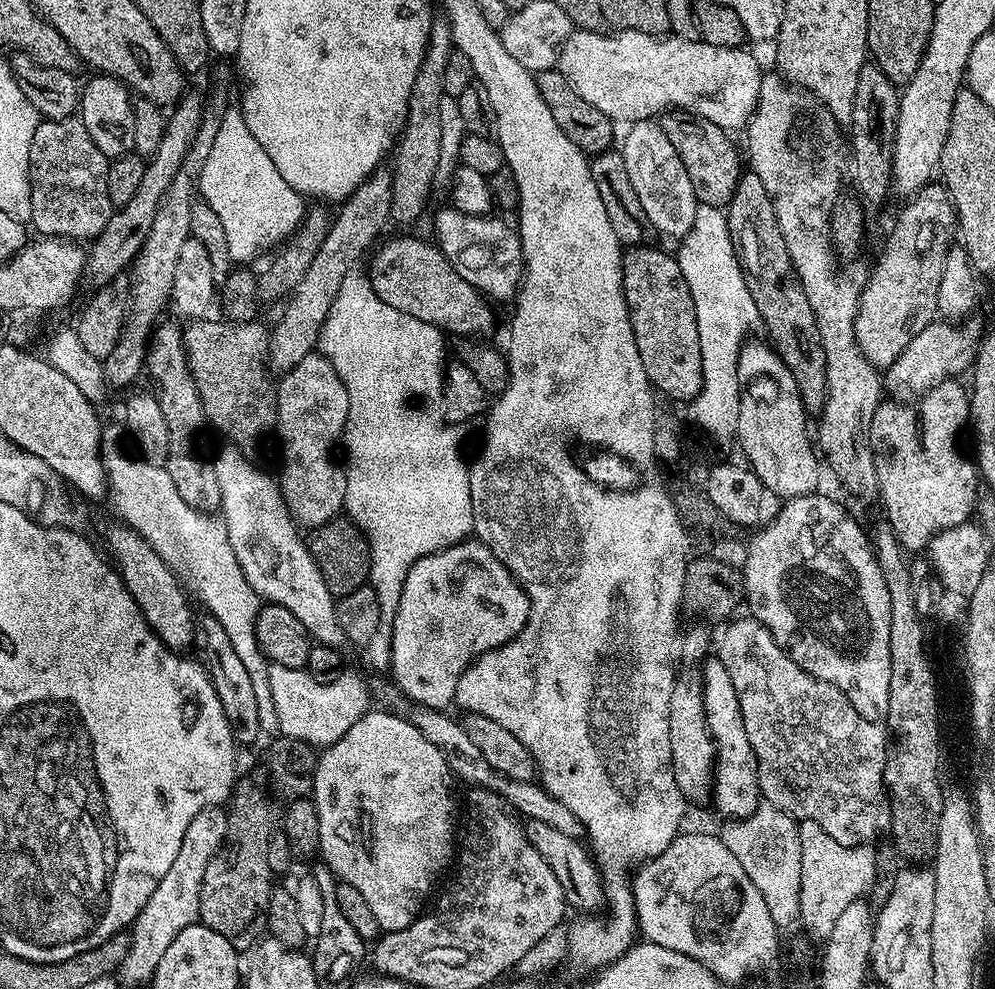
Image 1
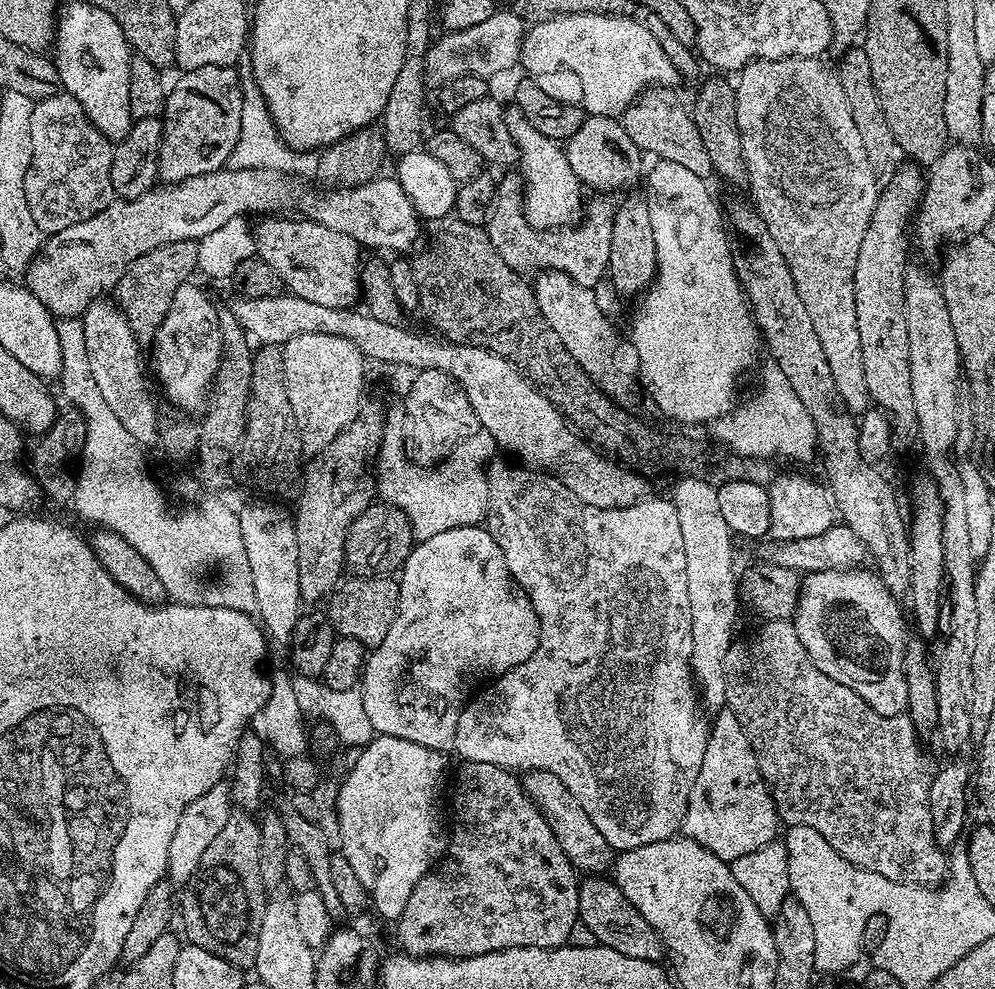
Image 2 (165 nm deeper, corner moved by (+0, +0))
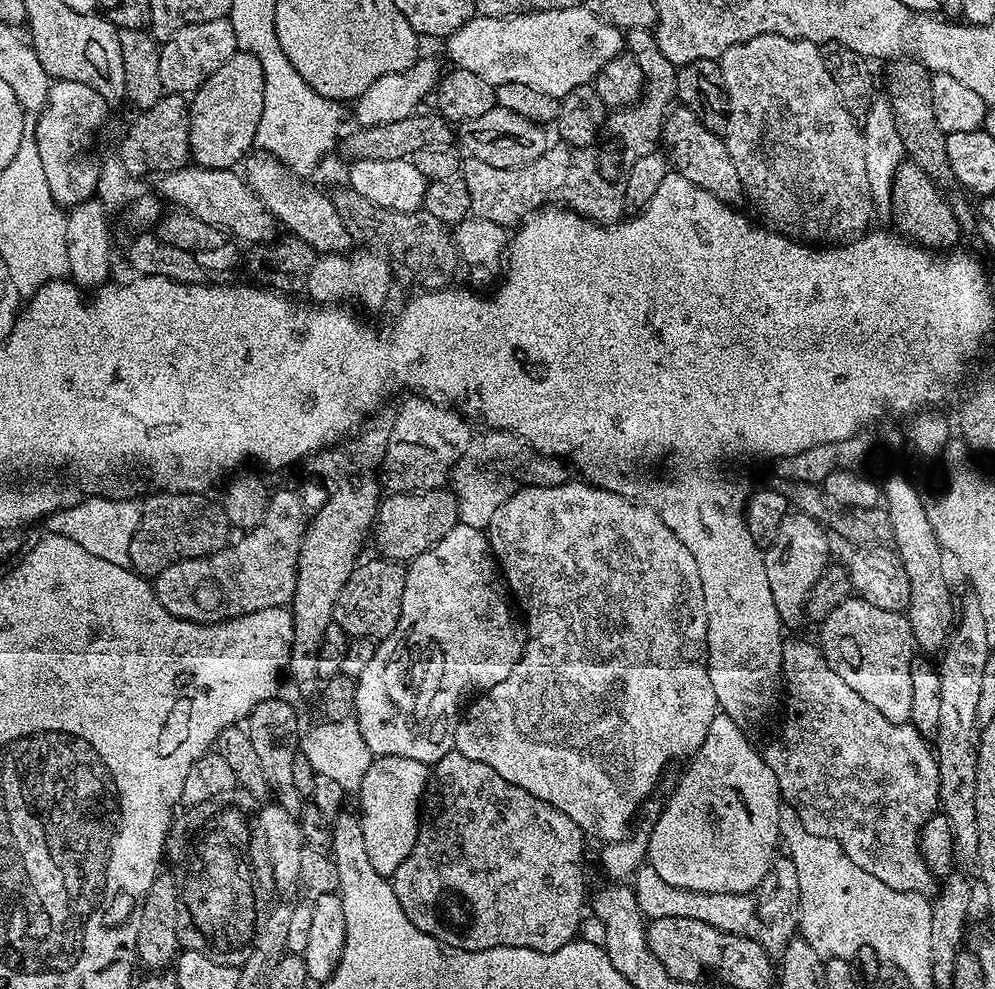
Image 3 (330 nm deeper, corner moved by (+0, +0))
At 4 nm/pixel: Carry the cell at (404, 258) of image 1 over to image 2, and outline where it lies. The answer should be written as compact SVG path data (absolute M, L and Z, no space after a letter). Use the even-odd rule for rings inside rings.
M307 218L296 220L264 220L255 225L256 250L259 259L266 261L270 270L278 274L281 285L291 295L318 302L318 306L352 308L361 299L360 269L362 245L350 234L330 230Z

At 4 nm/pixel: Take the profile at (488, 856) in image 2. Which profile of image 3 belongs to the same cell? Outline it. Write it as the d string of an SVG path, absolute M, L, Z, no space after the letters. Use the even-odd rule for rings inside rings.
M453 750L444 755L431 769L426 799L422 804L420 832L416 835L414 846L402 862L402 866L398 866L398 870L390 877L392 889L402 910L406 910L406 918L410 918L410 922L414 922L418 930L430 934L449 950L477 952L498 946L510 946L539 952L553 952L566 946L571 940L577 939L580 921L586 912L584 843L586 843L584 831L574 822L570 822L570 818L566 818L562 810L550 806L550 802L542 802L542 798L534 798L534 794L530 794L522 786L514 786L514 782L506 782L506 778L502 778L498 770L486 766L486 762L474 762L466 758L466 754Z

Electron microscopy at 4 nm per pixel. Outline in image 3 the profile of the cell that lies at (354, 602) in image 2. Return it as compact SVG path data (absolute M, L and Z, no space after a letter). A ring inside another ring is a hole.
M375 559L357 563L346 586L342 586L342 594L338 594L338 602L334 602L332 619L350 638L361 636L379 642L390 635L394 626L398 626L398 618L402 614L402 590L406 586L406 568L395 560Z

